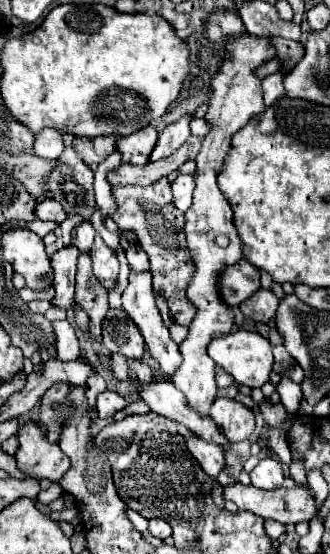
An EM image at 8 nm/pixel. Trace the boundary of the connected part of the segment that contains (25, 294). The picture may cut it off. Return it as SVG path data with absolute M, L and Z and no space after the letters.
M27 286L23 287L18 291L21 299L28 303L33 300L52 300L52 294L54 294L54 290L42 290L42 291L34 291Z

